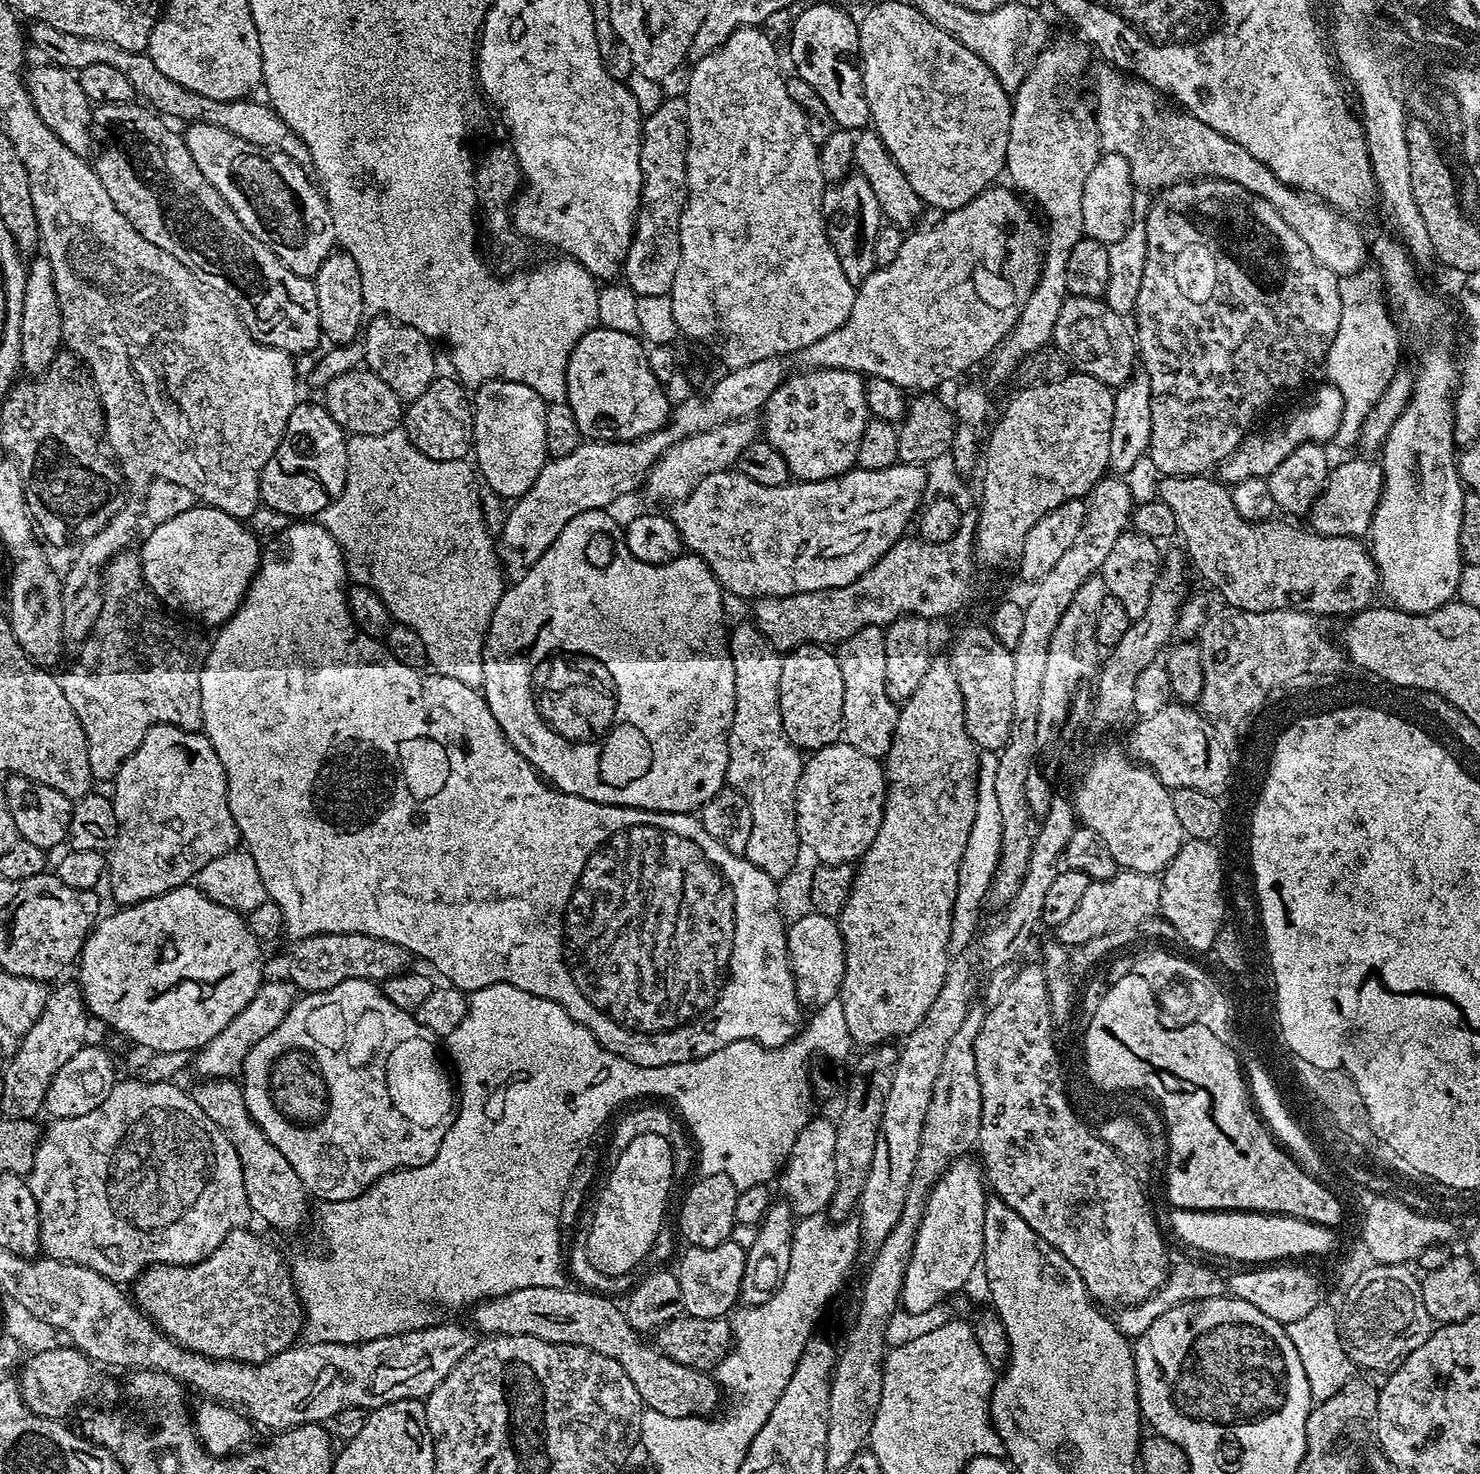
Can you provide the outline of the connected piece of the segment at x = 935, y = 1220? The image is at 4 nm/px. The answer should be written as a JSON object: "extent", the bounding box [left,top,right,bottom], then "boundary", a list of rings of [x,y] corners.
{"extent":[900,1158,986,1316],"boundary":[[[968,1158],[954,1160],[930,1190],[900,1291],[900,1308],[912,1316],[934,1311],[950,1292],[958,1291],[971,1278],[975,1268],[977,1271],[981,1267],[986,1181],[981,1169],[973,1164]]]}

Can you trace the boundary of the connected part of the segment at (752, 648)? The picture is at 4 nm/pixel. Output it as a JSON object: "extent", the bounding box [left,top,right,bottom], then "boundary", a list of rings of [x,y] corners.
{"extent":[726,622,804,882],"boundary":[[[752,622],[740,624],[736,629],[734,627],[731,629],[728,638],[728,649],[734,662],[734,722],[730,726],[730,734],[728,735],[728,778],[726,784],[727,787],[738,790],[742,794],[742,798],[746,798],[746,802],[750,802],[750,819],[754,821],[754,826],[750,826],[750,842],[746,842],[746,850],[743,854],[744,859],[748,860],[754,866],[758,866],[758,870],[762,870],[768,876],[772,877],[773,880],[779,882],[784,876],[790,873],[801,844],[798,826],[796,825],[796,791],[798,790],[798,782],[800,781],[800,771],[804,768],[801,749],[797,748],[795,744],[791,744],[784,737],[784,727],[782,726],[780,683],[782,682],[782,662],[784,661],[784,656],[780,649],[773,646],[764,637],[762,630],[757,628],[755,623]]]}

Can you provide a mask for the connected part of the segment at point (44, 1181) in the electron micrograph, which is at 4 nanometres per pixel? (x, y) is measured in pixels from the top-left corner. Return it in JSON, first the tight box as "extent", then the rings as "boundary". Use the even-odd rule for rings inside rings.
{"extent":[26,1078,253,1282],"boundary":[[[141,1078],[135,1080],[117,1079],[112,1085],[110,1094],[106,1094],[106,1098],[94,1110],[90,1110],[90,1114],[82,1114],[78,1118],[66,1118],[65,1120],[52,1120],[49,1128],[41,1135],[40,1145],[36,1148],[34,1154],[34,1166],[28,1172],[26,1177],[30,1190],[34,1194],[34,1202],[38,1202],[38,1218],[40,1219],[40,1247],[47,1255],[52,1256],[56,1260],[68,1260],[72,1264],[81,1264],[90,1270],[94,1270],[98,1274],[102,1274],[107,1280],[115,1280],[117,1282],[135,1281],[140,1273],[147,1268],[153,1268],[155,1264],[197,1264],[199,1260],[205,1260],[212,1251],[226,1238],[226,1234],[230,1234],[234,1230],[245,1227],[249,1222],[248,1216],[253,1215],[252,1207],[248,1204],[246,1198],[246,1186],[242,1186],[242,1162],[238,1162],[238,1154],[234,1150],[234,1146],[230,1146],[230,1138],[226,1138],[226,1134],[222,1134],[222,1130],[218,1130],[218,1126],[214,1126],[214,1122],[210,1122],[210,1118],[206,1118],[206,1114],[202,1114],[202,1106],[198,1106],[198,1102],[192,1100],[191,1095],[187,1091],[183,1092],[176,1082],[162,1081],[146,1081]]]}

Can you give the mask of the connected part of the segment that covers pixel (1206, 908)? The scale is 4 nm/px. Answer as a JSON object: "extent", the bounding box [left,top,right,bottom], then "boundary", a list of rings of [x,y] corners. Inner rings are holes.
{"extent":[1159,839,1226,952],"boundary":[[[1185,839],[1178,854],[1164,869],[1160,880],[1159,915],[1174,926],[1176,940],[1184,943],[1188,948],[1193,948],[1196,952],[1204,952],[1212,943],[1217,942],[1219,927],[1222,926],[1226,917],[1226,867],[1224,868],[1224,860],[1220,857],[1216,846],[1211,840]]]}

